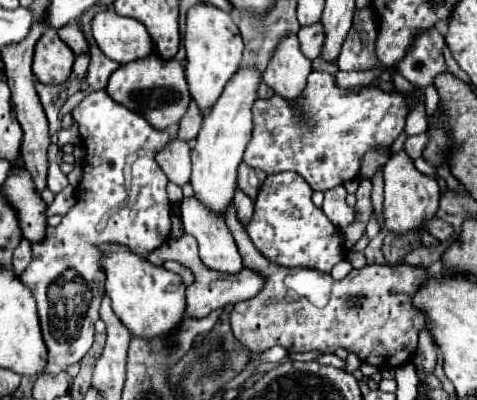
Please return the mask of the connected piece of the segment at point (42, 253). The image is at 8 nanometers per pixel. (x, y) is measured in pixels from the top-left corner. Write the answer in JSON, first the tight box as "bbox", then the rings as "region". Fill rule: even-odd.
{"bbox":[19,90,173,374],"region":[[[105,90],[89,94],[73,110],[73,118],[79,124],[79,136],[87,152],[83,162],[83,180],[77,186],[77,204],[63,216],[59,226],[47,226],[43,240],[31,242],[33,260],[27,270],[19,276],[19,280],[27,284],[27,288],[37,300],[43,340],[49,350],[49,364],[45,368],[47,374],[59,374],[69,364],[79,362],[93,344],[95,322],[99,320],[99,306],[105,296],[103,268],[99,268],[99,246],[123,244],[131,252],[147,260],[149,252],[163,246],[171,236],[171,204],[165,192],[167,176],[155,160],[155,156],[173,140],[171,132],[151,128],[151,124],[147,124],[143,116],[111,100]]]}

